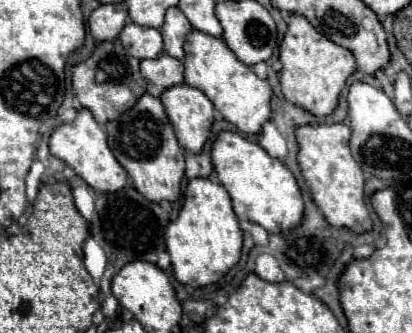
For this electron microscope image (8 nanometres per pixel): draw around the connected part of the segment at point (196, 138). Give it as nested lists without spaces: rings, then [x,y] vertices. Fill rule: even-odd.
[[[177,84],[161,94],[161,102],[179,144],[189,152],[201,152],[215,122],[211,100],[189,84]]]

